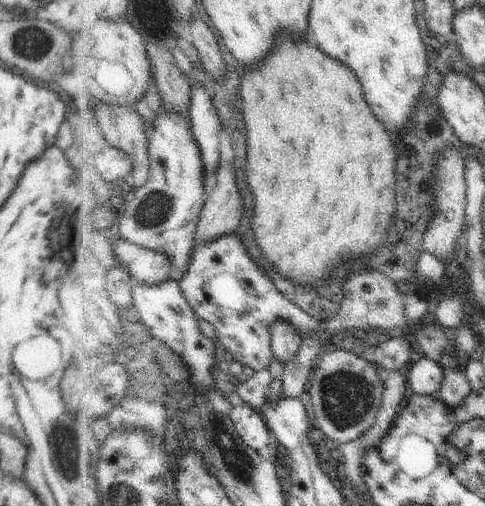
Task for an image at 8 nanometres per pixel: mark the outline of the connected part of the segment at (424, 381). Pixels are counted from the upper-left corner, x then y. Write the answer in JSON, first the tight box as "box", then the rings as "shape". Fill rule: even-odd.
{"box":[408,356,445,394],"shape":[[[424,356],[408,368],[411,392],[437,394],[445,381],[445,368],[436,360]]]}

